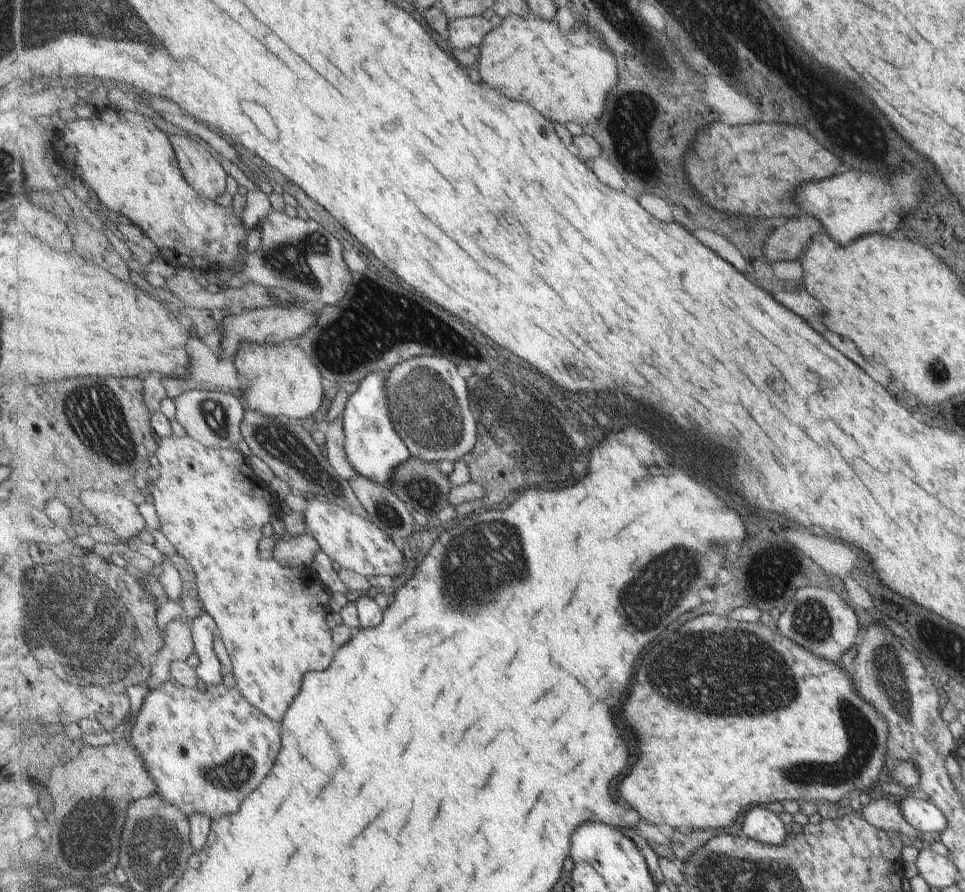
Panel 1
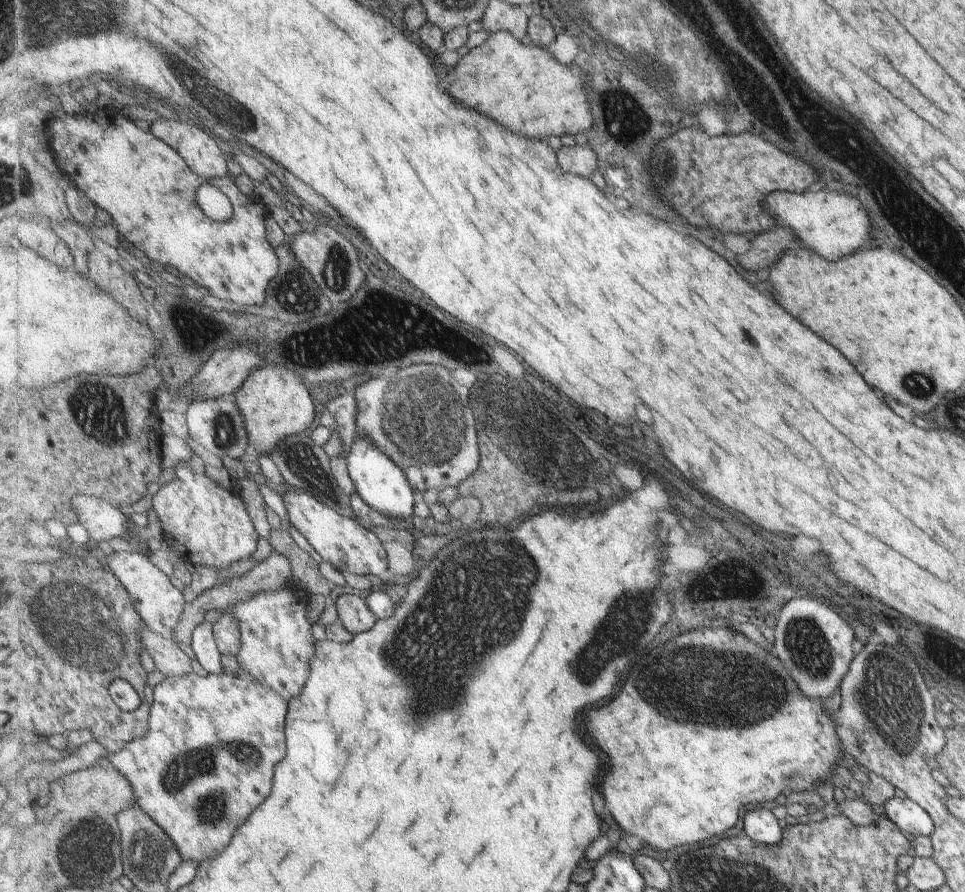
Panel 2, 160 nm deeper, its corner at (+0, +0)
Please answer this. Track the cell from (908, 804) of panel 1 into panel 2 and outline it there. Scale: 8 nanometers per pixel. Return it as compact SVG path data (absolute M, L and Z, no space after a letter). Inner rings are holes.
M894 795L885 800L881 809L902 832L910 836L930 836L936 826L926 809L908 797L900 798Z

